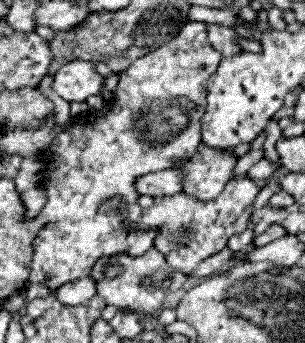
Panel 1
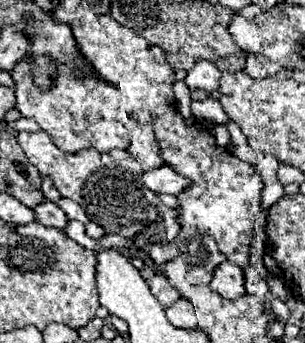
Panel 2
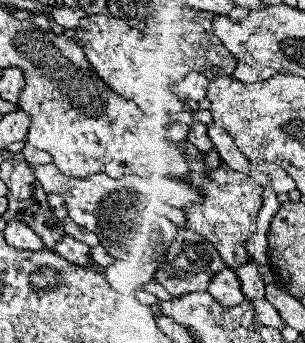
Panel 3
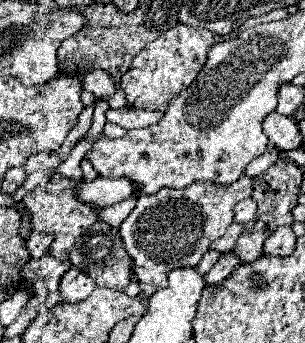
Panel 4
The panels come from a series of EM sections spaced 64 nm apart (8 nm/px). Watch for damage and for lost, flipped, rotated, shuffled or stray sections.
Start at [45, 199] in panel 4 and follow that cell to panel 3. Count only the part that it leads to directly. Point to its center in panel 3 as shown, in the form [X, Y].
[229, 201]

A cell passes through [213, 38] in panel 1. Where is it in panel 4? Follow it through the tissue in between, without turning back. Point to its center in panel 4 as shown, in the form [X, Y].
[290, 99]

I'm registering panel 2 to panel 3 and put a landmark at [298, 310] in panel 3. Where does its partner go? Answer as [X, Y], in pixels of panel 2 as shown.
[298, 305]

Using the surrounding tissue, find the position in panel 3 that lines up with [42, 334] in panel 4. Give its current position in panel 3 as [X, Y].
[257, 336]

